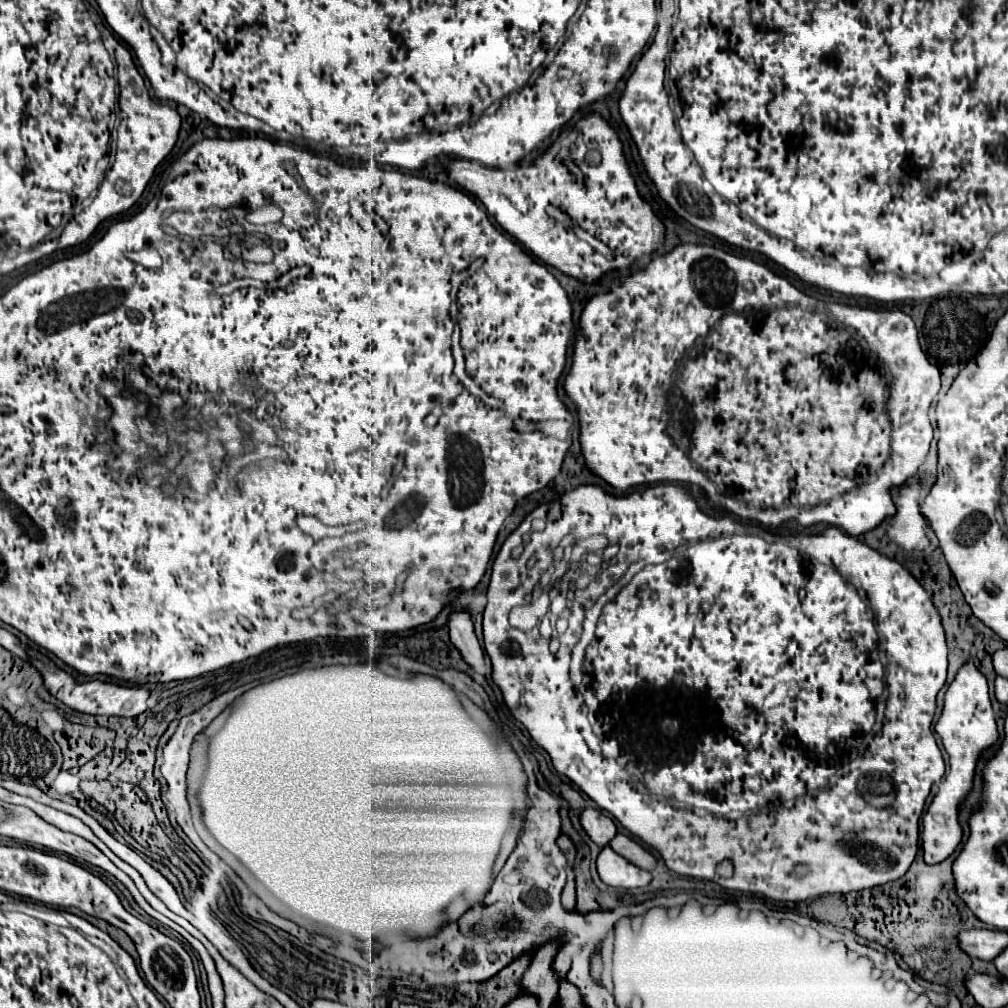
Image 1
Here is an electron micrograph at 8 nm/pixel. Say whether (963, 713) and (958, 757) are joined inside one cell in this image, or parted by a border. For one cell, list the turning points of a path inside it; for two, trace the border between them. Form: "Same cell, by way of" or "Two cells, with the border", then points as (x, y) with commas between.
Same cell, by way of (947, 734)

